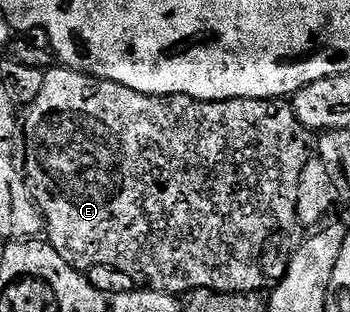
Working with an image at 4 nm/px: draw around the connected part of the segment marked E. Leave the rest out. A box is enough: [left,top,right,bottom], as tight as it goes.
[22,64,314,296]

